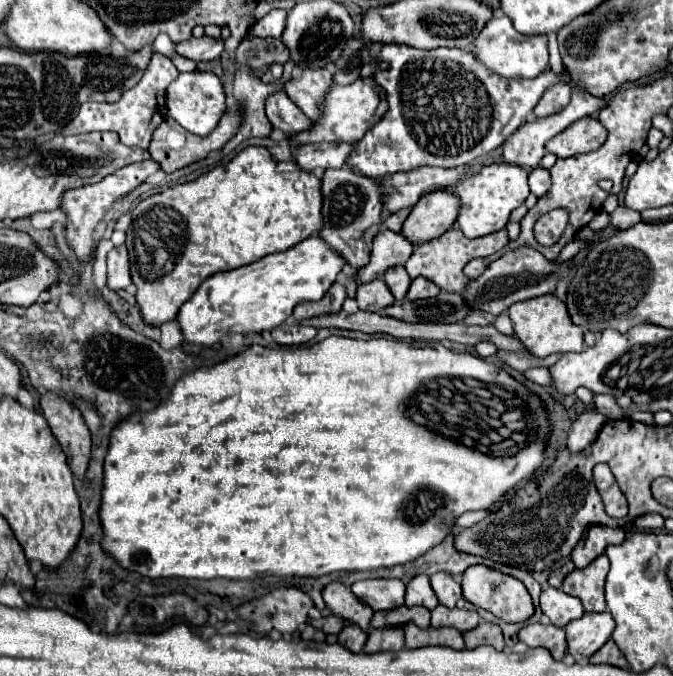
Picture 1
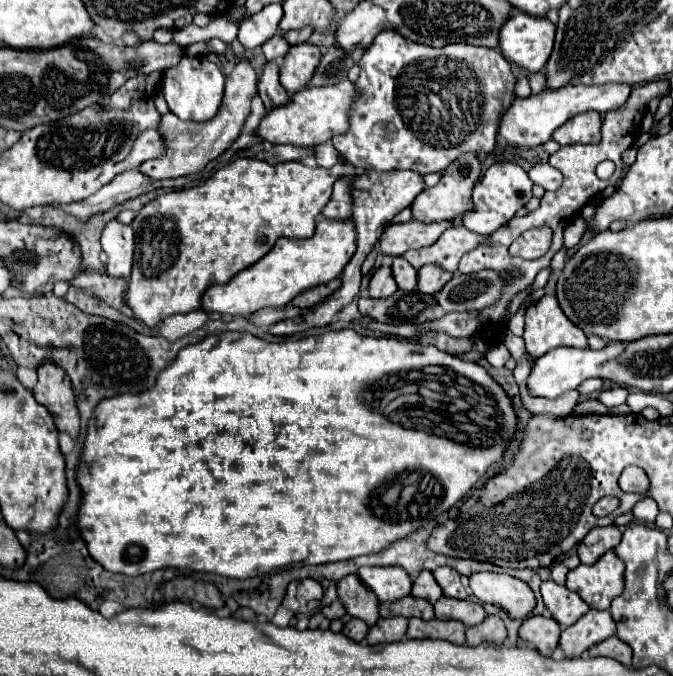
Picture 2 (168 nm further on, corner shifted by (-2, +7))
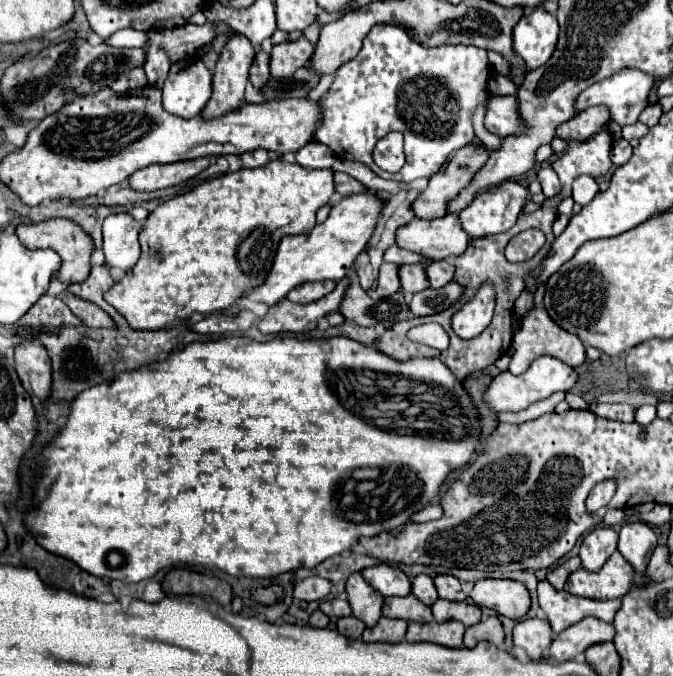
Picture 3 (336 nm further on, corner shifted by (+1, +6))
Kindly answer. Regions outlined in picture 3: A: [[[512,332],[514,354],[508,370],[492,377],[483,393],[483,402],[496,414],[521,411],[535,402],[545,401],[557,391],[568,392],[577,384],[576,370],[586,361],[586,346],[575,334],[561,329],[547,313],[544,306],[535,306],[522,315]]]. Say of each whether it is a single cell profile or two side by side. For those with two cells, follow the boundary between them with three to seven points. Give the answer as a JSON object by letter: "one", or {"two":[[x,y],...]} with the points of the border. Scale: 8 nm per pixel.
{"A":{"two":[[576,369],[555,356],[542,355],[519,374],[513,374],[508,370]]}}

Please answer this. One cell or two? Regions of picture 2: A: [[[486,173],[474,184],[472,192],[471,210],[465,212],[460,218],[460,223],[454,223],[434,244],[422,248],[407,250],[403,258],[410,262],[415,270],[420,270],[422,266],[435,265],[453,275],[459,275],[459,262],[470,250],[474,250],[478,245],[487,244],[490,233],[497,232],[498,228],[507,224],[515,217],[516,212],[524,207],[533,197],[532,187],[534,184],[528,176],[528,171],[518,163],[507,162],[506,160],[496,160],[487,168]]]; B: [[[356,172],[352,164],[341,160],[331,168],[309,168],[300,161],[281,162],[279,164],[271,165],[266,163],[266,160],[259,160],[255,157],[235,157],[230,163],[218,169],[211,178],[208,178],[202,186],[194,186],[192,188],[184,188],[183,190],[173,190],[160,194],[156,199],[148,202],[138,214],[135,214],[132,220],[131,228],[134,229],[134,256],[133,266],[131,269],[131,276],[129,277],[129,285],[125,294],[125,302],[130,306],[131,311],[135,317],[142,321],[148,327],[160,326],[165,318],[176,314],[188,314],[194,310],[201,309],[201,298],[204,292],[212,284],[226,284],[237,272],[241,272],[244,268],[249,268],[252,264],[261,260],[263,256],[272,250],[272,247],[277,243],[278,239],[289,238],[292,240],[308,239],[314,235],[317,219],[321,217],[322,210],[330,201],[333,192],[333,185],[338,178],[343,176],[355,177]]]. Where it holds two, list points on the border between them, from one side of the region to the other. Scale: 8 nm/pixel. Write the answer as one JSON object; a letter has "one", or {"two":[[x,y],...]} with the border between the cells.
{"A":{"two":[[459,223],[473,231],[487,238]]},"B":"one"}

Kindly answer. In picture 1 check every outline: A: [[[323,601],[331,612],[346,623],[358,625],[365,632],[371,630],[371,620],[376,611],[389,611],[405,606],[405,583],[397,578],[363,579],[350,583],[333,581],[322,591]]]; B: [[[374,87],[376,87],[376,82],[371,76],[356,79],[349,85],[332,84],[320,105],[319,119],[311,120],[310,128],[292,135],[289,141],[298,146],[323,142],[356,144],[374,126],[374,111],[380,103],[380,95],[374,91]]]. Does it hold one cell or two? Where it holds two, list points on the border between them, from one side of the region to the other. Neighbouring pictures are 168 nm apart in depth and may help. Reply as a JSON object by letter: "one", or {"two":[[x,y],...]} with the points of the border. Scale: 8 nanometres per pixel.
{"A":{"two":[[350,585],[350,590],[374,612]]},"B":"one"}

